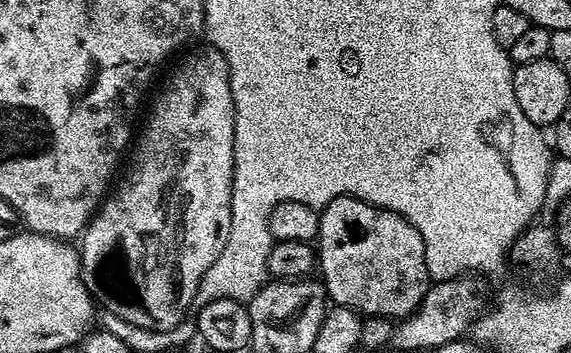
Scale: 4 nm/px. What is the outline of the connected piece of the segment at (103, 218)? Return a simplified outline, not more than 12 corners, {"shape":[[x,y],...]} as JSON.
{"shape":[[177,64],[78,242],[143,330],[189,317],[230,236],[234,96]]}

